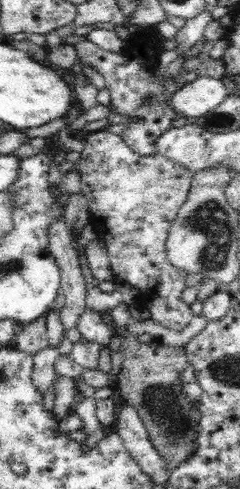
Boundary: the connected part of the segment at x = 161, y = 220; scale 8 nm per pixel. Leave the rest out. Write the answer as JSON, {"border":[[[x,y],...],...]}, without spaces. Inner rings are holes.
{"border":[[[106,128],[89,134],[85,141],[74,172],[80,175],[81,192],[88,199],[92,225],[97,238],[101,239],[107,250],[112,273],[116,276],[118,284],[128,284],[138,291],[138,294],[150,292],[150,300],[146,304],[141,302],[140,297],[135,303],[148,309],[152,320],[172,331],[183,331],[195,318],[191,305],[181,300],[182,293],[187,289],[188,274],[177,270],[169,262],[164,244],[168,238],[170,224],[176,220],[178,211],[190,192],[193,172],[158,151],[149,155],[140,155],[132,151],[120,135],[113,134]]]}

